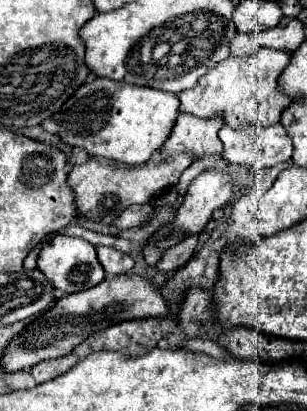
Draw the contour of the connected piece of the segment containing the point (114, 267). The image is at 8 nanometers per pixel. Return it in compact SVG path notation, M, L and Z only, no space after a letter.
M98 247L96 251L98 251L98 261L102 263L102 267L108 275L128 273L134 267L134 259L114 247Z

